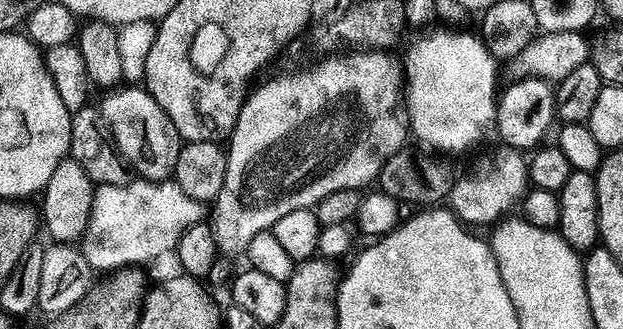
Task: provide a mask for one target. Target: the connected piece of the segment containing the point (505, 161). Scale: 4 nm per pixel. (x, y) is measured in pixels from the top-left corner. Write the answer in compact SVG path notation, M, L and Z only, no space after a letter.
M504 144L498 147L480 160L475 172L461 179L458 177L452 183L447 202L462 223L492 225L504 219L510 213L508 211L514 205L516 207L528 191L526 157L516 148Z

